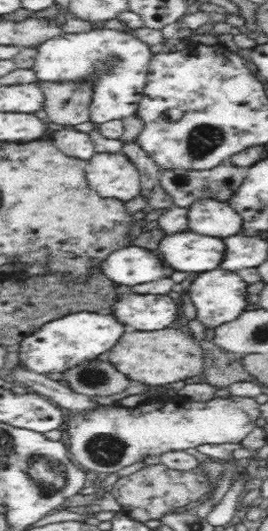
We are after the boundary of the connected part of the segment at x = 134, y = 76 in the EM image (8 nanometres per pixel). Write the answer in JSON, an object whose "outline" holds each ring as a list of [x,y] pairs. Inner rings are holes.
{"outline":[[[94,28],[84,33],[63,33],[53,37],[37,47],[34,70],[36,81],[43,84],[89,84],[92,88],[90,104],[91,121],[101,124],[116,119],[124,119],[135,115],[147,82],[149,61],[153,53],[149,45],[142,42],[135,35],[122,33],[113,29]]]}

